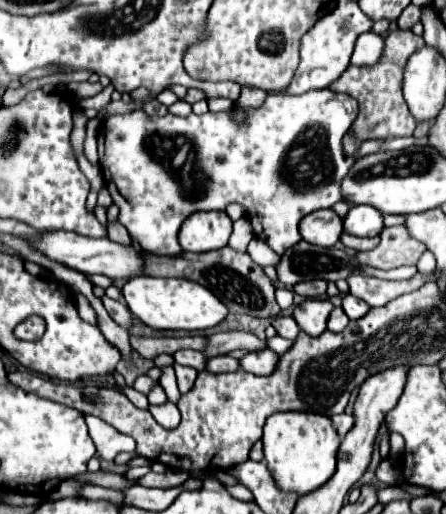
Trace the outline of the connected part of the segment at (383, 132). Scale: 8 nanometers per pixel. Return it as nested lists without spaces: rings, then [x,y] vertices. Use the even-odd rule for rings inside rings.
[[[395,28],[393,32],[387,34],[385,38],[385,48],[377,64],[373,66],[349,66],[341,78],[337,78],[329,90],[333,92],[345,92],[353,96],[359,102],[359,114],[351,126],[351,134],[359,140],[387,140],[387,138],[397,138],[397,136],[411,136],[417,120],[413,114],[409,114],[409,108],[403,100],[401,94],[401,80],[403,80],[403,68],[407,58],[417,52],[423,46],[423,36],[415,36],[411,30],[401,30]]]

